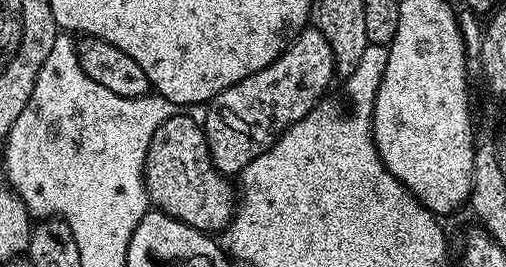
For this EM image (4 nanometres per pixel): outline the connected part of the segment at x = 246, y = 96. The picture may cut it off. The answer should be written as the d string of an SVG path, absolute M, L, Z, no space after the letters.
M309 26L288 45L270 66L252 72L242 82L222 90L203 109L202 127L214 166L232 178L274 142L296 120L325 99L324 91L334 80L330 42L315 26Z

